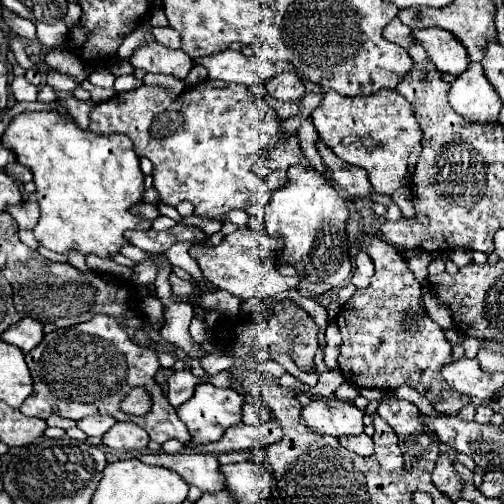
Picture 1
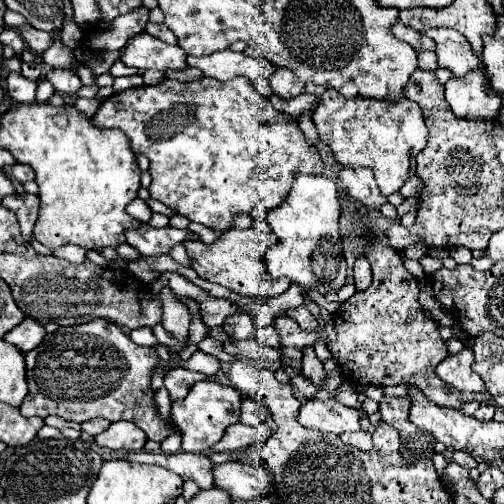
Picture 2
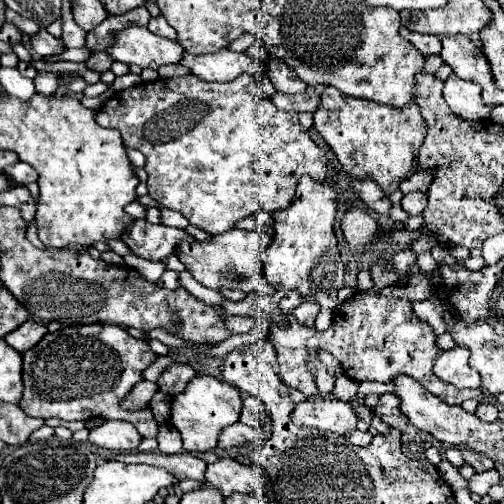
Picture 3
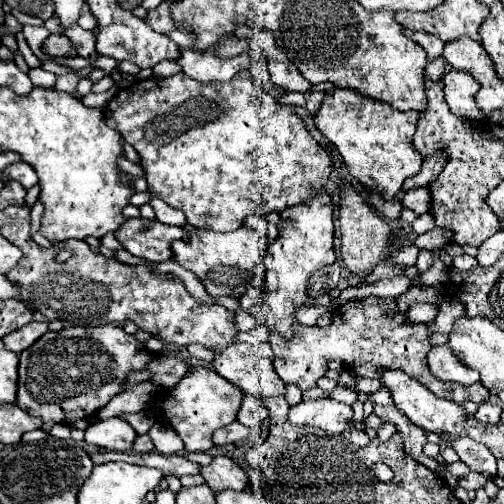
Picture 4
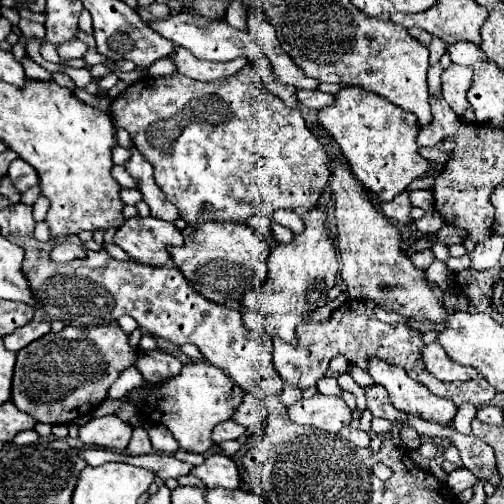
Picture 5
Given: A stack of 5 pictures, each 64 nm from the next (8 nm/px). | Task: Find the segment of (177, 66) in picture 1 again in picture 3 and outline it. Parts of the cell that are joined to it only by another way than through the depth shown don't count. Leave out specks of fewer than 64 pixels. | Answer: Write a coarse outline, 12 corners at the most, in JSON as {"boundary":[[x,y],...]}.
{"boundary":[[144,26],[116,34],[114,60],[158,70],[184,48]]}

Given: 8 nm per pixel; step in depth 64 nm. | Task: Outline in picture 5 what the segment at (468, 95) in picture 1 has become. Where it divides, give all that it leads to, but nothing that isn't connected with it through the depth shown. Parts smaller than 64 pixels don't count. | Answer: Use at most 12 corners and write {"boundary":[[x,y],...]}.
{"boundary":[[470,68],[442,72],[442,96],[458,116],[470,108]]}

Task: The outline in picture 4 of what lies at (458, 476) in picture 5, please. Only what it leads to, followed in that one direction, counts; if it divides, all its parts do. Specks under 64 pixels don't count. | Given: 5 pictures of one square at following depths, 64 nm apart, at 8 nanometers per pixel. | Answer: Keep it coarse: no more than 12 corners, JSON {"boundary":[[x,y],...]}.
{"boundary":[[470,472],[460,478],[460,486],[466,490],[484,488],[492,474]]}

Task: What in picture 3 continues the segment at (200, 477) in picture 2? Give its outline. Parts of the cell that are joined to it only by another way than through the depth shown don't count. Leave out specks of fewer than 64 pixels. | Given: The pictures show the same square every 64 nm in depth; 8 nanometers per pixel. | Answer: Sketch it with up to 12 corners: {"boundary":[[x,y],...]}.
{"boundary":[[130,452],[112,460],[162,466],[178,480],[206,484],[206,462],[192,454]]}

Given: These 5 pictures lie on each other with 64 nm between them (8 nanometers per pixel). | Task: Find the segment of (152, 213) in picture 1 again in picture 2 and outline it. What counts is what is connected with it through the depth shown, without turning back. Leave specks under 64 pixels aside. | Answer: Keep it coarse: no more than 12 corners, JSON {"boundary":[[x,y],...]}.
{"boundary":[[132,200],[126,206],[132,218],[148,222],[152,210],[144,200]]}

